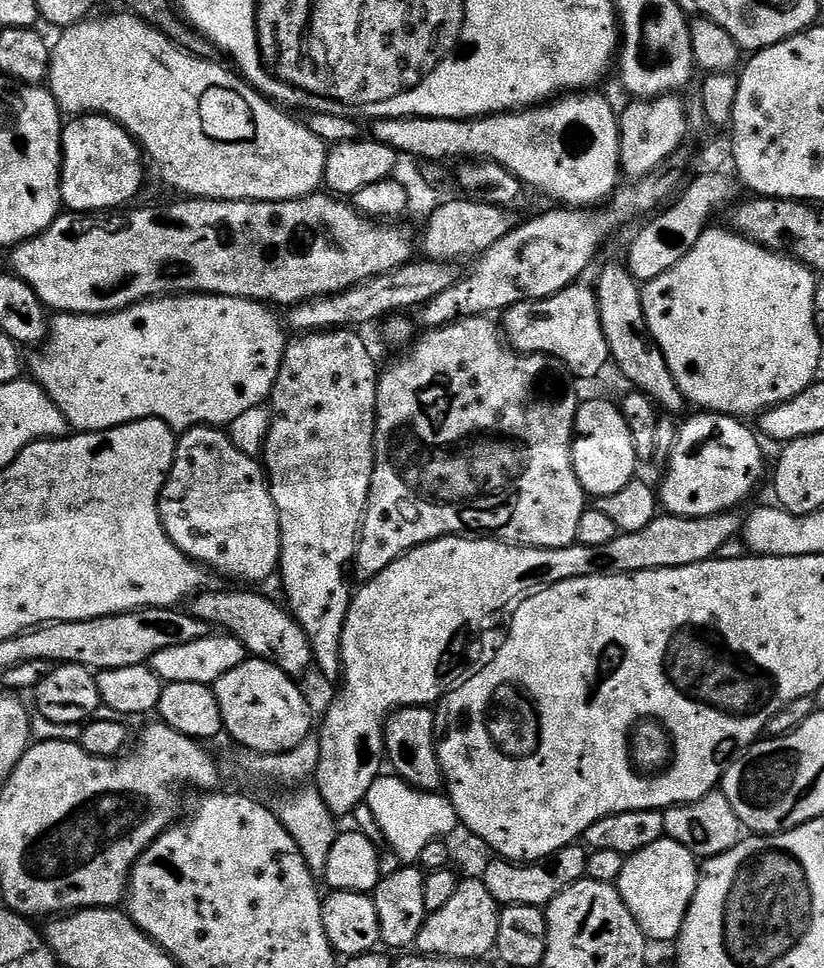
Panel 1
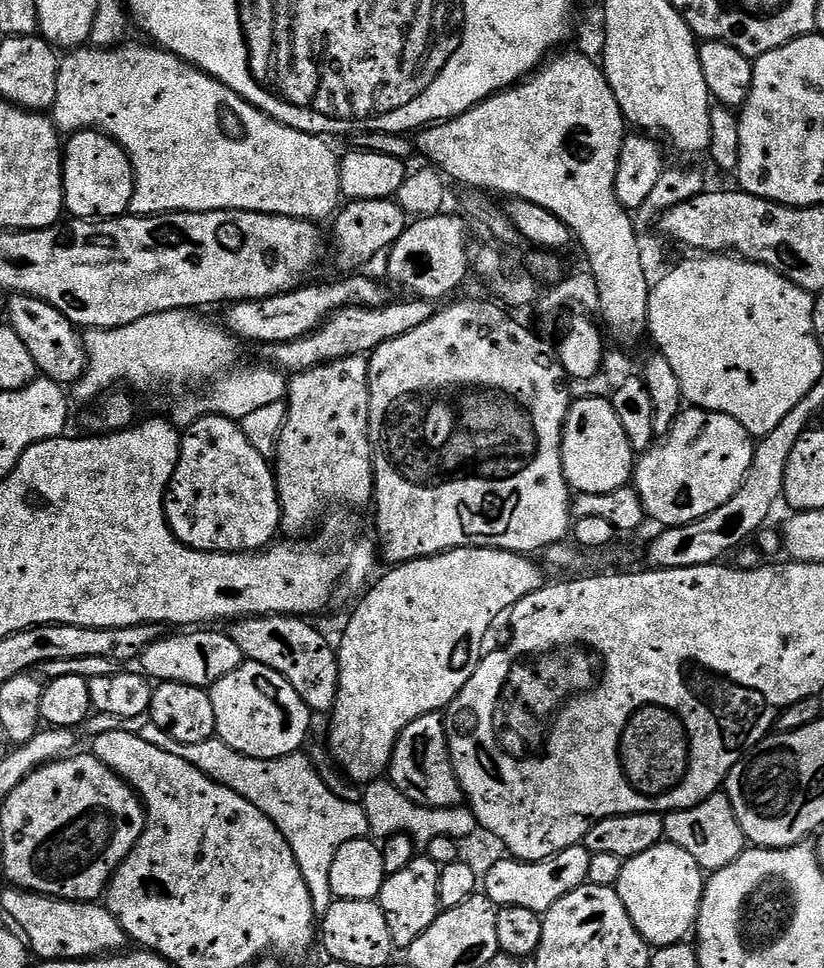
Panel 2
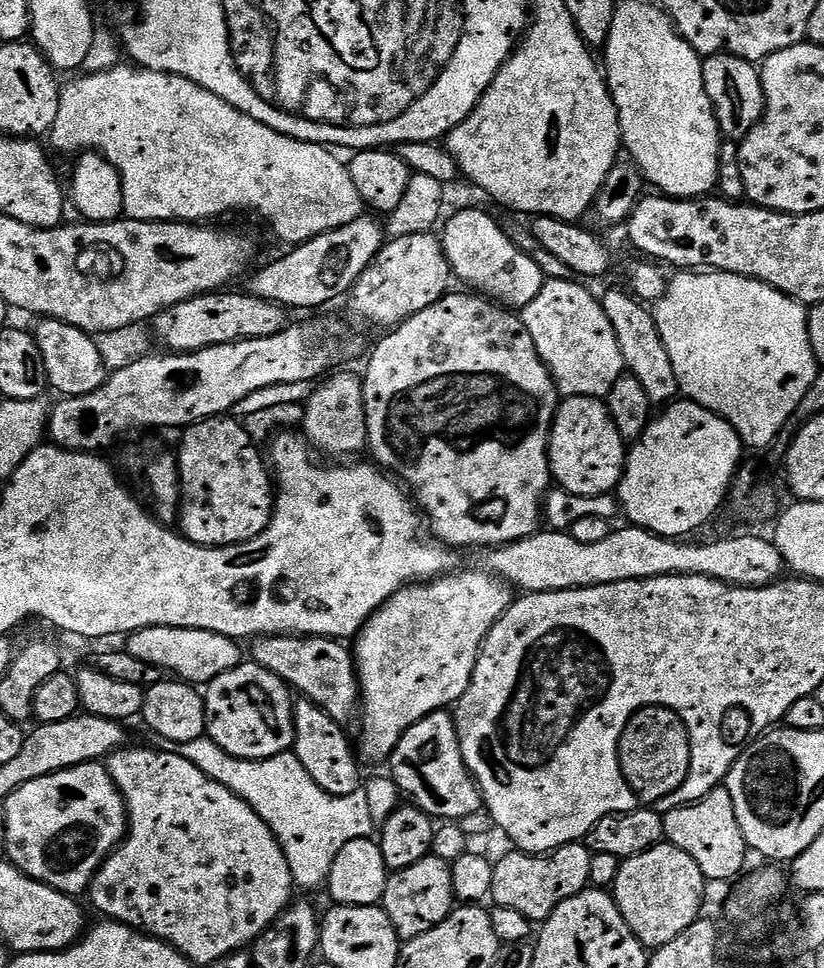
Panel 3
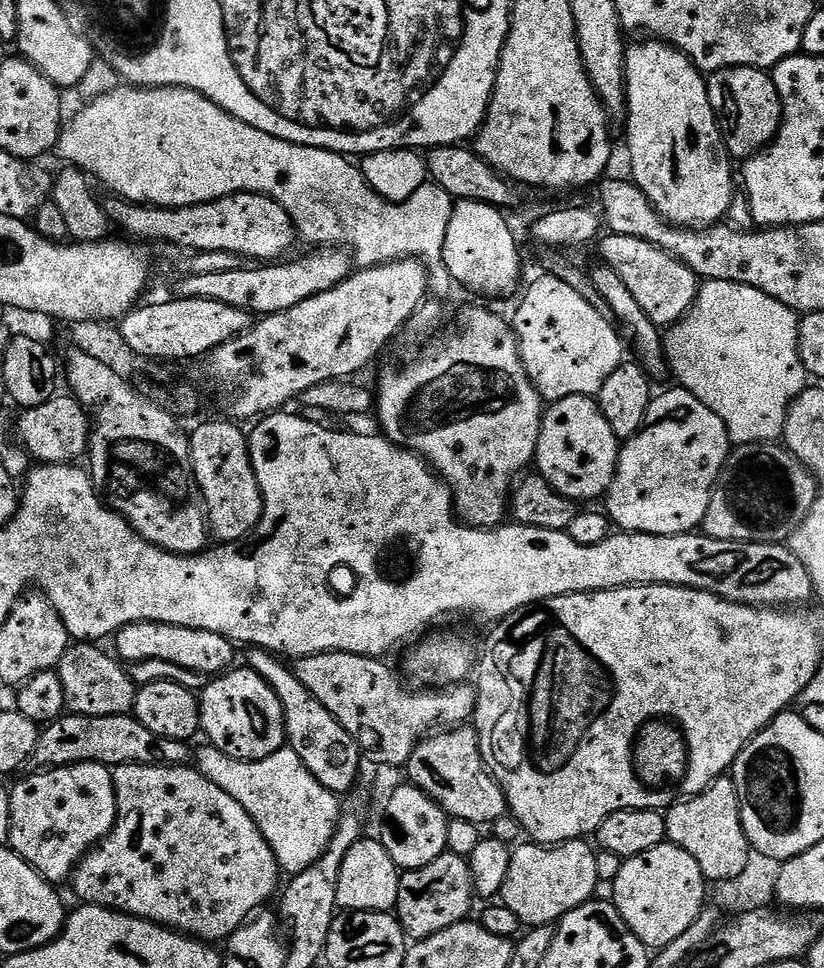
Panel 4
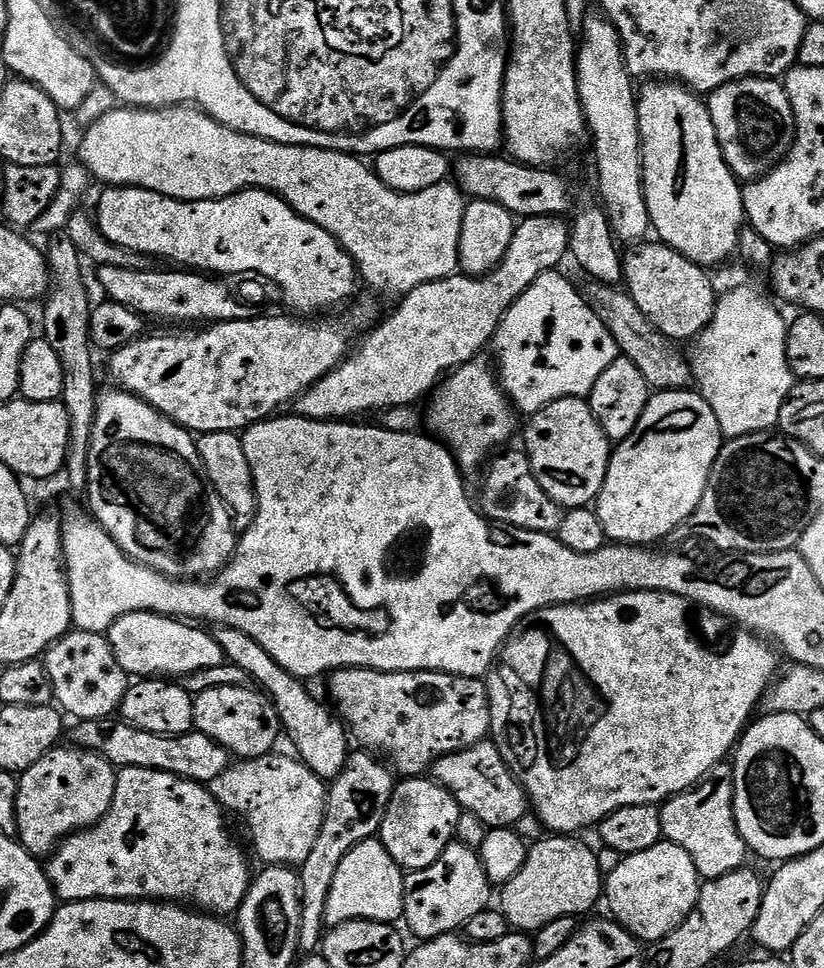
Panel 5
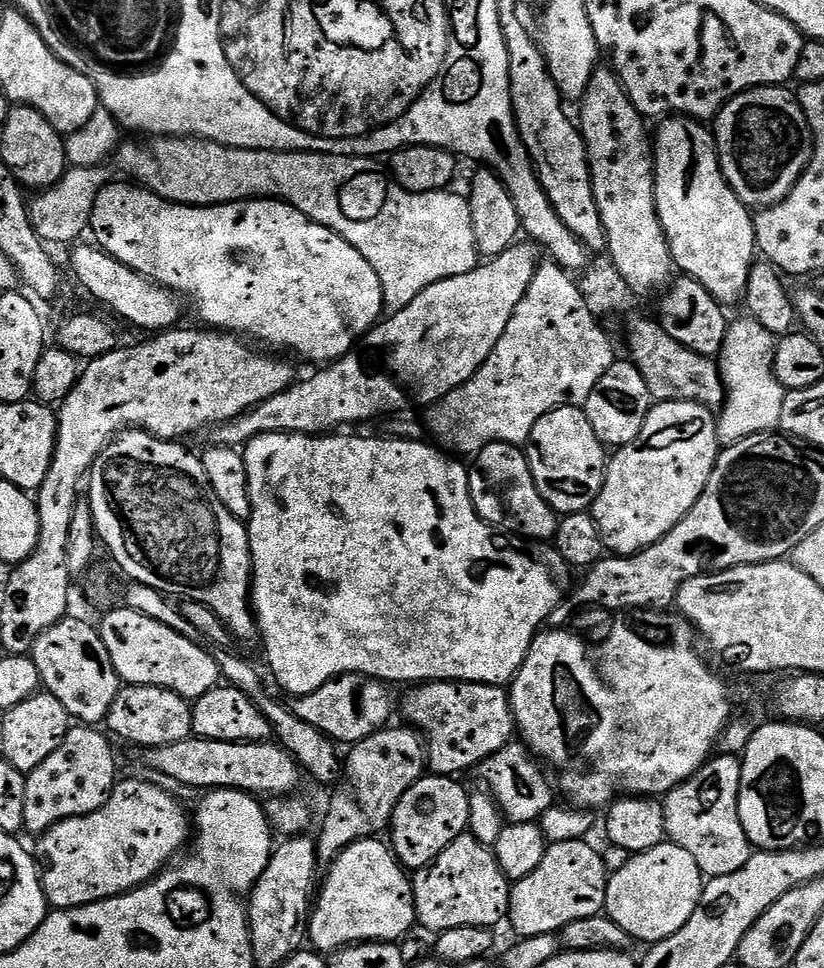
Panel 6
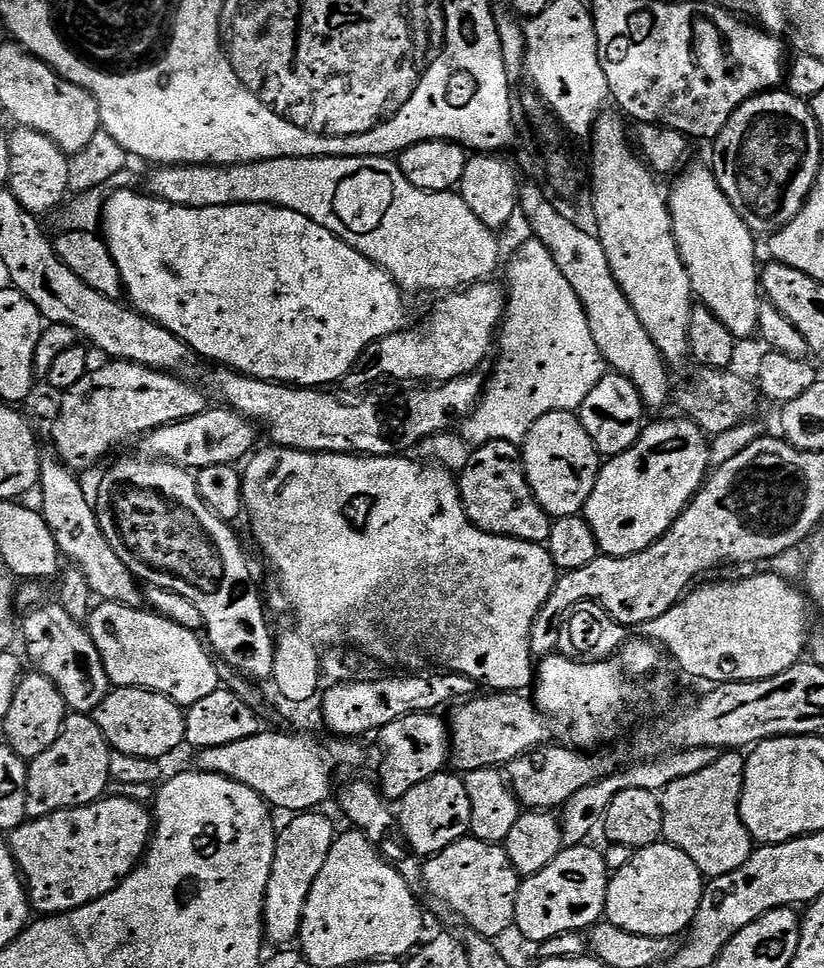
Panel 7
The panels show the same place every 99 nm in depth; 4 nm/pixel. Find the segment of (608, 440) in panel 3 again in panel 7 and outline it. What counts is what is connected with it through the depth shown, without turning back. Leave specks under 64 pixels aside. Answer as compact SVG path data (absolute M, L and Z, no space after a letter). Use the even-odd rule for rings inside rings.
M575 411L552 412L538 418L523 440L522 455L528 484L549 516L559 518L583 513L600 477L602 457Z

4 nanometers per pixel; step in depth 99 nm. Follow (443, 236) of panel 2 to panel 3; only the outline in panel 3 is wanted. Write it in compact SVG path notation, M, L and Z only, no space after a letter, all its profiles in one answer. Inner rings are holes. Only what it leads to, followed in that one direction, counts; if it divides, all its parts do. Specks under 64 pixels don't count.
M432 232L422 234L410 234L409 236L398 236L389 239L380 253L376 255L376 260L358 278L358 282L352 287L350 301L352 308L364 320L369 320L372 324L384 328L380 330L391 330L409 320L418 310L426 310L426 306L434 306L449 291L454 277L452 267L448 264L448 259L444 257L444 246L439 235Z

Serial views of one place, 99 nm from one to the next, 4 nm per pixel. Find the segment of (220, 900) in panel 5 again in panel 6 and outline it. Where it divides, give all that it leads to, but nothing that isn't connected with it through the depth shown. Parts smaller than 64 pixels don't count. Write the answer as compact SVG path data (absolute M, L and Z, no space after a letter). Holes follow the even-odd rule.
M121 779L101 808L85 816L63 820L58 830L43 833L39 840L40 845L34 848L34 852L38 857L44 897L53 909L77 908L99 900L109 900L123 892L131 892L160 875L177 859L176 851L184 843L189 843L190 816L184 813L183 806L166 789L148 780Z

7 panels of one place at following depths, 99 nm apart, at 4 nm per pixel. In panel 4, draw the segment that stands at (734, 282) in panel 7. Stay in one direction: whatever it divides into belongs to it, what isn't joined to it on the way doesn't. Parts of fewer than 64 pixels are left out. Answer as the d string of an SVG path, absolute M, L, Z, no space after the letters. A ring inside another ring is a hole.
M656 40L650 44L627 45L624 54L624 85L628 95L628 160L632 163L630 179L658 209L669 224L680 228L710 228L727 217L734 195L731 159L725 158L720 127L708 97L708 81L688 61L688 57L670 44Z

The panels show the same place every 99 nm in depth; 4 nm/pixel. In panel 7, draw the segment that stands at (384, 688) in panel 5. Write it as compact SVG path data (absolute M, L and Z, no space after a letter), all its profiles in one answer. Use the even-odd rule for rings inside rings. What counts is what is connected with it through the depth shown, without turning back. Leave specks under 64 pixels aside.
M497 691L484 695L488 696L477 695L451 709L450 760L460 767L461 773L506 766L519 756L549 743L549 721L529 697L527 700L527 695Z

